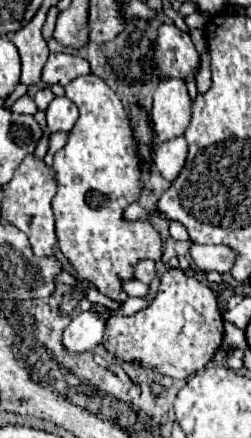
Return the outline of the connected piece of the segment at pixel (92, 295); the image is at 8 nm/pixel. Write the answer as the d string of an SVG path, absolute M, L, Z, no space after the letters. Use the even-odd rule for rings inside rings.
M87 290L86 297L90 302L102 304L110 309L118 309L120 307L119 302L112 301L110 298L102 295L97 290Z

